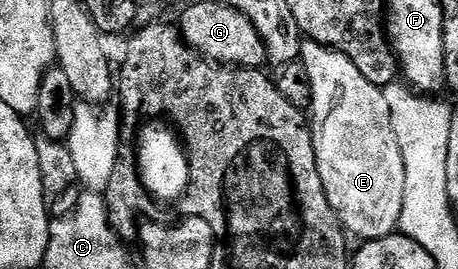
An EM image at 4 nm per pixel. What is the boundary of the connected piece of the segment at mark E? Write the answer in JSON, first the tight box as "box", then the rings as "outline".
{"box":[300,39,404,242],"outline":[[[306,39],[302,43],[300,60],[308,71],[308,79],[312,79],[315,161],[332,211],[339,217],[346,233],[355,233],[362,237],[363,242],[390,236],[399,228],[400,207],[404,207],[404,155],[400,155],[400,143],[396,143],[396,131],[392,131],[392,111],[388,111],[388,99],[384,99],[379,86],[368,83],[368,79],[360,75],[352,59],[335,49],[327,49]]]}

